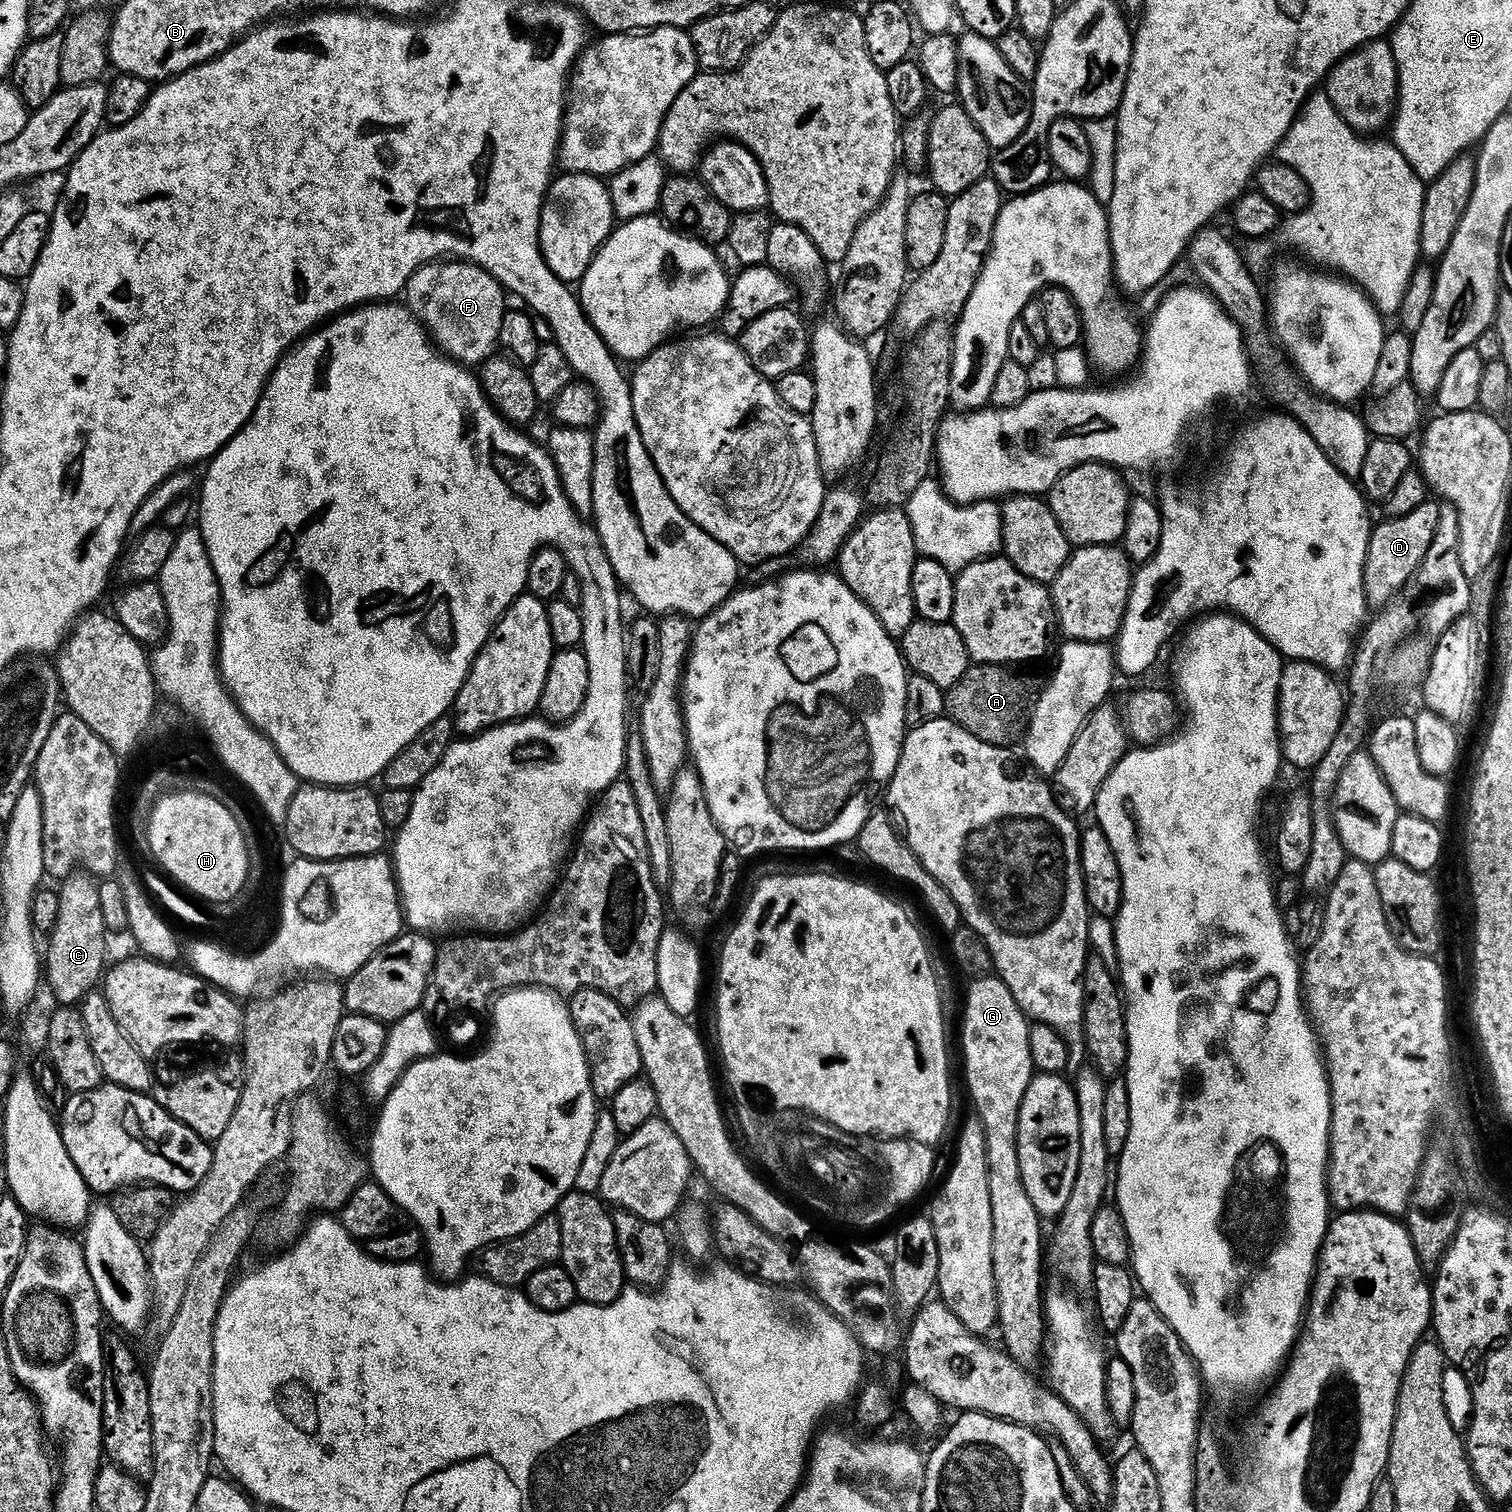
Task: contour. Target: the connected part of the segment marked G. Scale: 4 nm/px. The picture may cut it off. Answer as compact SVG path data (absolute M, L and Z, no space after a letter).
M995 975L971 981L968 1005L964 1008L964 1072L968 1075L968 1092L976 1099L980 1111L979 1123L984 1130L984 1141L988 1151L988 1173L990 1174L990 1198L994 1206L994 1260L996 1274L996 1298L998 1301L998 1324L1004 1327L1003 1347L1008 1355L1025 1366L1032 1366L1036 1355L1041 1355L1046 1344L1046 1317L1044 1315L1044 1228L1040 1211L1030 1202L1026 1186L1022 1182L1020 1155L1016 1145L1018 1122L1022 1098L1034 1075L1030 1048L1030 1017L1018 1006L1014 994L1003 980Z

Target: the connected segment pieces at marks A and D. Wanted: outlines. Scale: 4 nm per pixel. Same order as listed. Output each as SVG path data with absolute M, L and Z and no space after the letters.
M981 664L969 667L961 684L955 684L946 692L946 712L967 732L982 742L997 746L1012 746L1023 737L1030 713L1038 699L1038 687L1028 676L1019 676L1019 671L998 664Z
M1429 502L1418 506L1405 516L1385 519L1385 524L1377 523L1372 529L1370 550L1366 558L1364 589L1369 609L1383 610L1401 595L1404 587L1413 583L1416 571L1422 566L1430 550L1430 542L1441 535L1440 504Z

